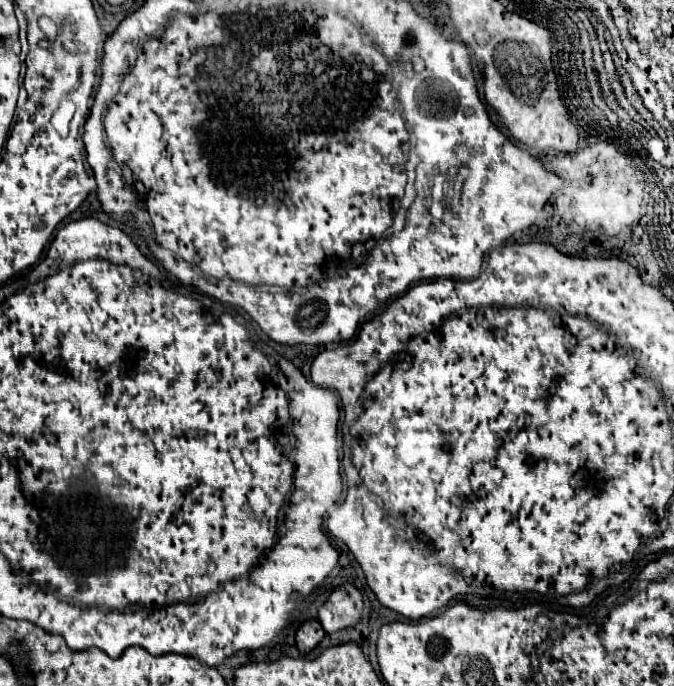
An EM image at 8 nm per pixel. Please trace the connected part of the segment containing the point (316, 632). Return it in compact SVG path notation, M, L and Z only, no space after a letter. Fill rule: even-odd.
M308 619L300 625L300 629L296 631L296 645L298 649L304 653L304 651L312 651L324 637L324 629L320 625L318 619Z

